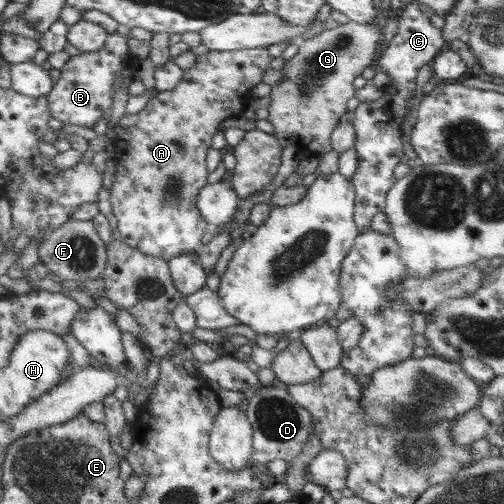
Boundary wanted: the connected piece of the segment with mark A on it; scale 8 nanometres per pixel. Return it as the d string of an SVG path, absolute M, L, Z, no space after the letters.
M245 48L237 51L201 50L197 64L184 69L184 77L173 89L160 91L137 114L123 115L114 131L123 140L126 152L117 154L115 174L117 182L109 189L112 212L118 220L121 239L133 248L139 248L150 256L171 260L194 251L209 224L196 207L196 196L206 183L205 166L207 149L217 126L230 116L241 116L246 110L251 88L260 82L263 72L269 68L269 54L265 48Z

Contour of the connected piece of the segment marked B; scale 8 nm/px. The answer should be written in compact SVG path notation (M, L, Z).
M111 33L101 51L82 53L70 57L60 69L60 78L48 94L49 112L52 118L63 124L93 129L106 110L113 106L113 82L115 74L121 72L121 62L131 59L125 36Z

